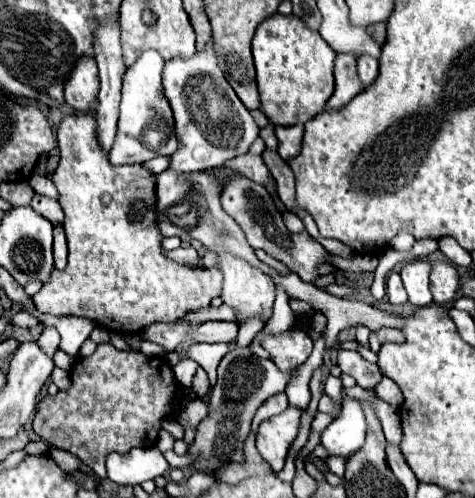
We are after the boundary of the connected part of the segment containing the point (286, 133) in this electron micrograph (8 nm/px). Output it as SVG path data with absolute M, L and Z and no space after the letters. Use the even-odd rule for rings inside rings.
M278 126L276 138L278 138L278 154L288 160L290 156L296 156L302 146L302 134L304 126Z

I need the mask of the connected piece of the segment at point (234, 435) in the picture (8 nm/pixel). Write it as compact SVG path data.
M250 348L230 350L218 366L218 382L210 392L208 416L198 424L194 442L188 446L188 454L194 458L190 468L196 472L216 472L228 462L244 462L244 440L250 432L250 422L262 402L276 392L282 392L292 372L280 372L272 360L258 358Z

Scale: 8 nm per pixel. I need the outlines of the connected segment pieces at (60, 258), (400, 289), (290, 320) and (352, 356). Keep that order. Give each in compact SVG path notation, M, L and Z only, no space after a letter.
M62 226L54 228L53 238L54 267L58 270L64 270L66 268L68 248L66 248L66 236L64 236L64 228Z
M390 272L388 280L386 280L386 294L388 294L390 304L406 304L408 302L408 296L406 296L406 290L404 290L404 284L402 284L398 272Z
M282 288L276 290L276 304L274 304L274 316L272 320L262 328L262 332L268 334L282 334L296 322L296 316L292 316L292 310L288 306L288 296Z
M342 350L342 352L338 352L336 364L340 366L340 370L344 374L352 376L358 382L358 386L362 386L362 388L374 388L382 380L382 374L380 374L378 366L372 364L372 362L366 362L354 350Z

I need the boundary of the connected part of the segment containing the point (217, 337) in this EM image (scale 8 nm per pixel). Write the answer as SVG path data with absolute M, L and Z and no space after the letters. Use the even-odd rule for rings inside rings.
M204 322L192 330L192 342L232 342L236 340L238 324L236 322Z

